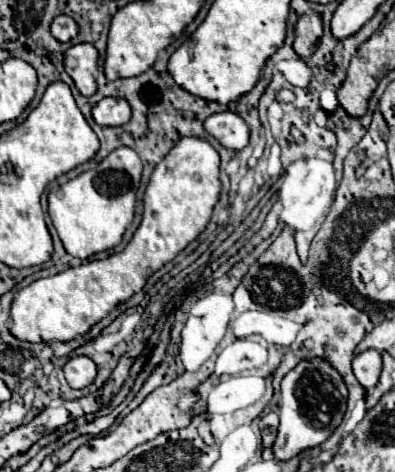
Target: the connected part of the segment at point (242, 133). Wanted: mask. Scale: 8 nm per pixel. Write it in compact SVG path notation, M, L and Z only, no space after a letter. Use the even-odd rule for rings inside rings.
M224 111L208 117L204 121L204 129L226 149L244 149L248 145L250 129L238 113Z

